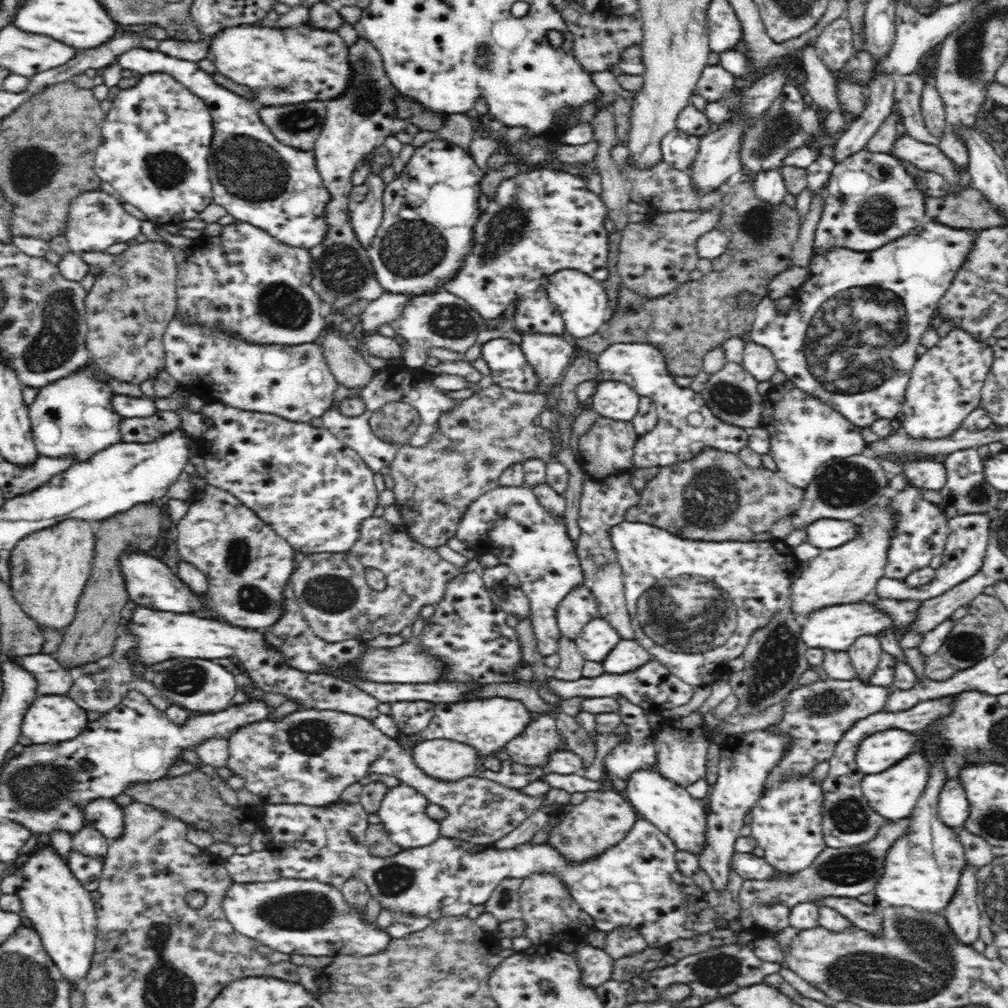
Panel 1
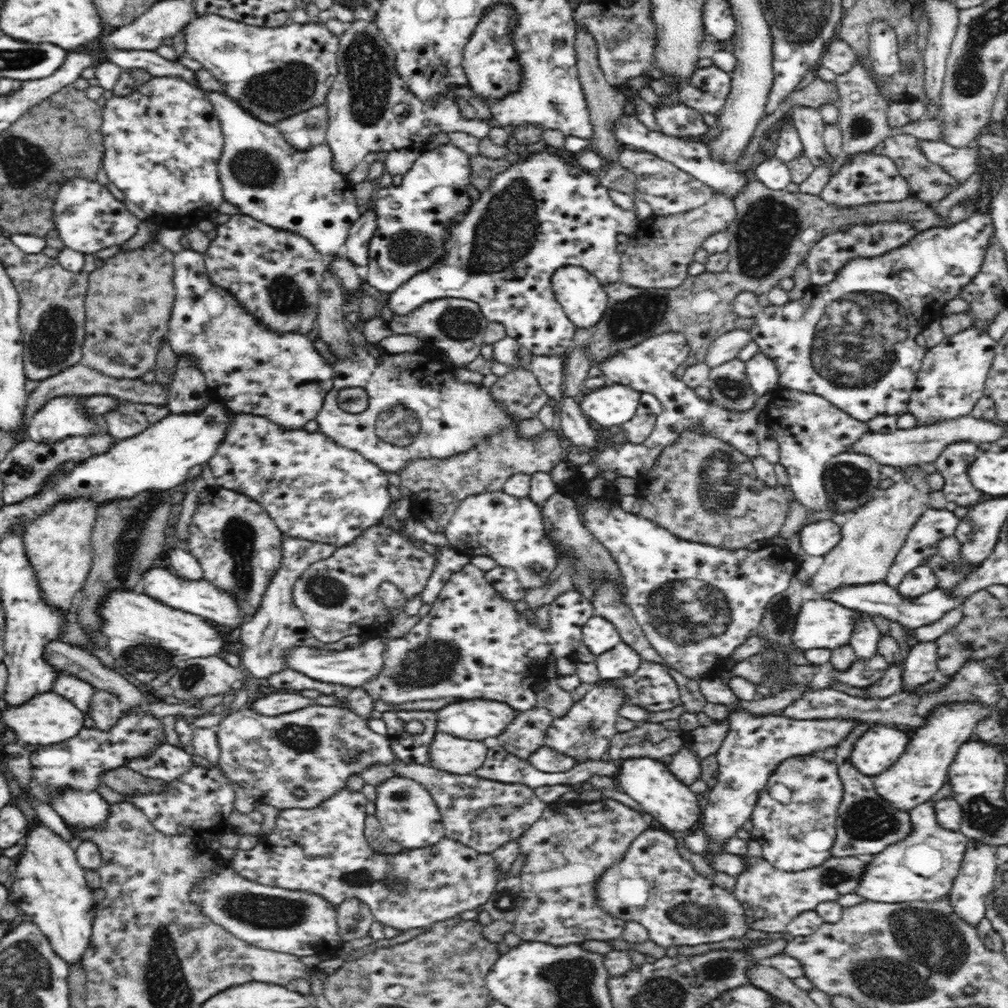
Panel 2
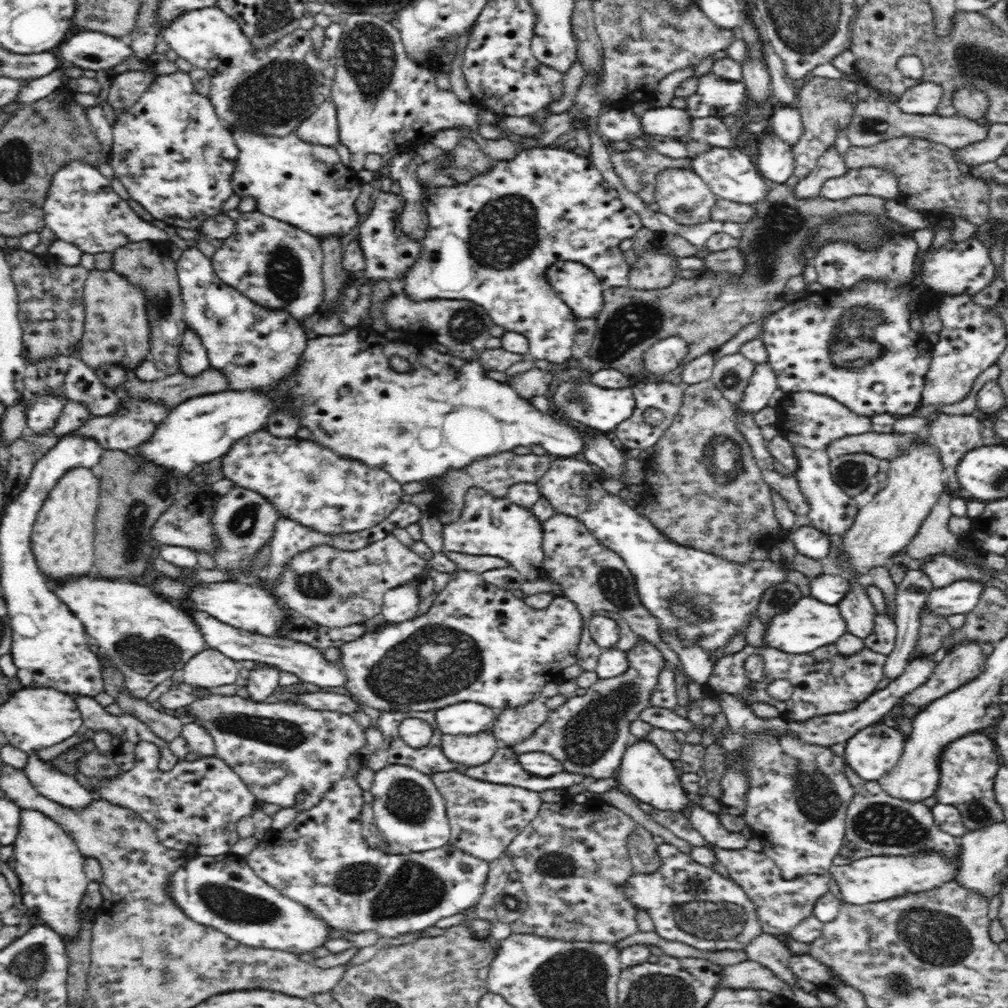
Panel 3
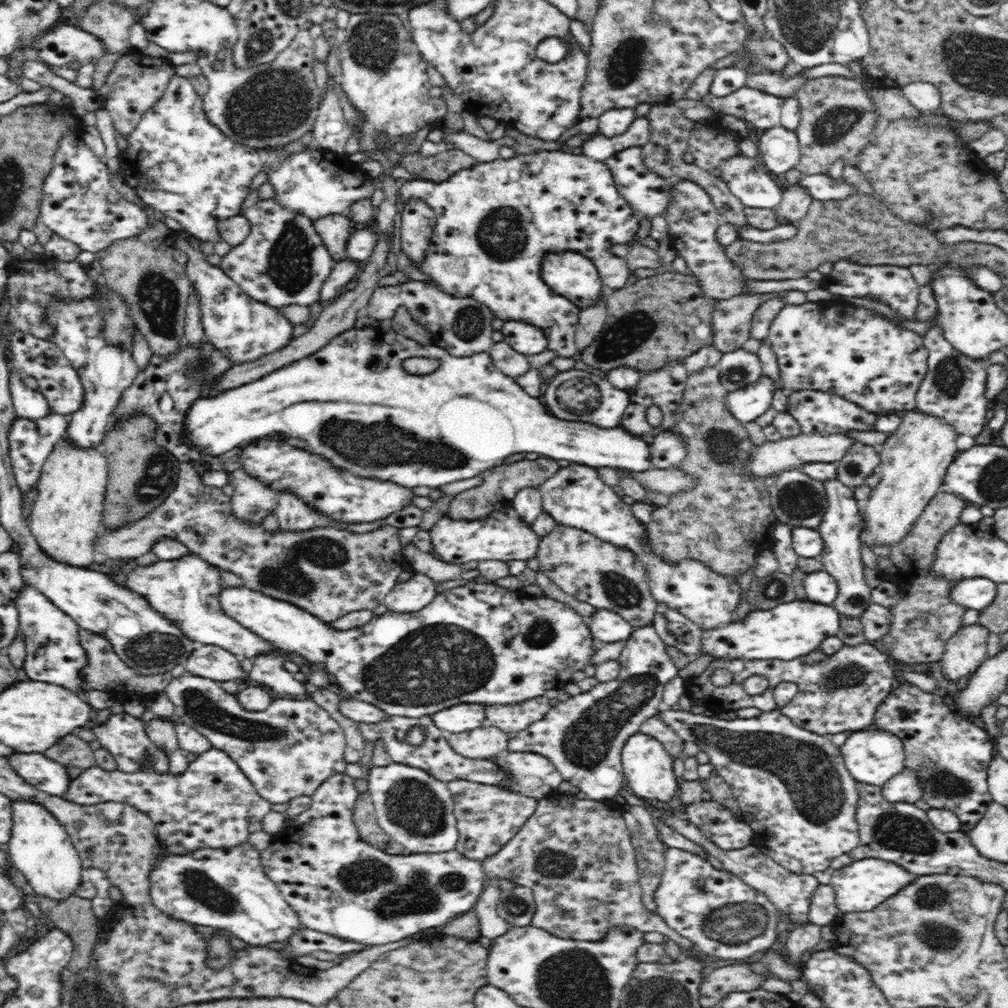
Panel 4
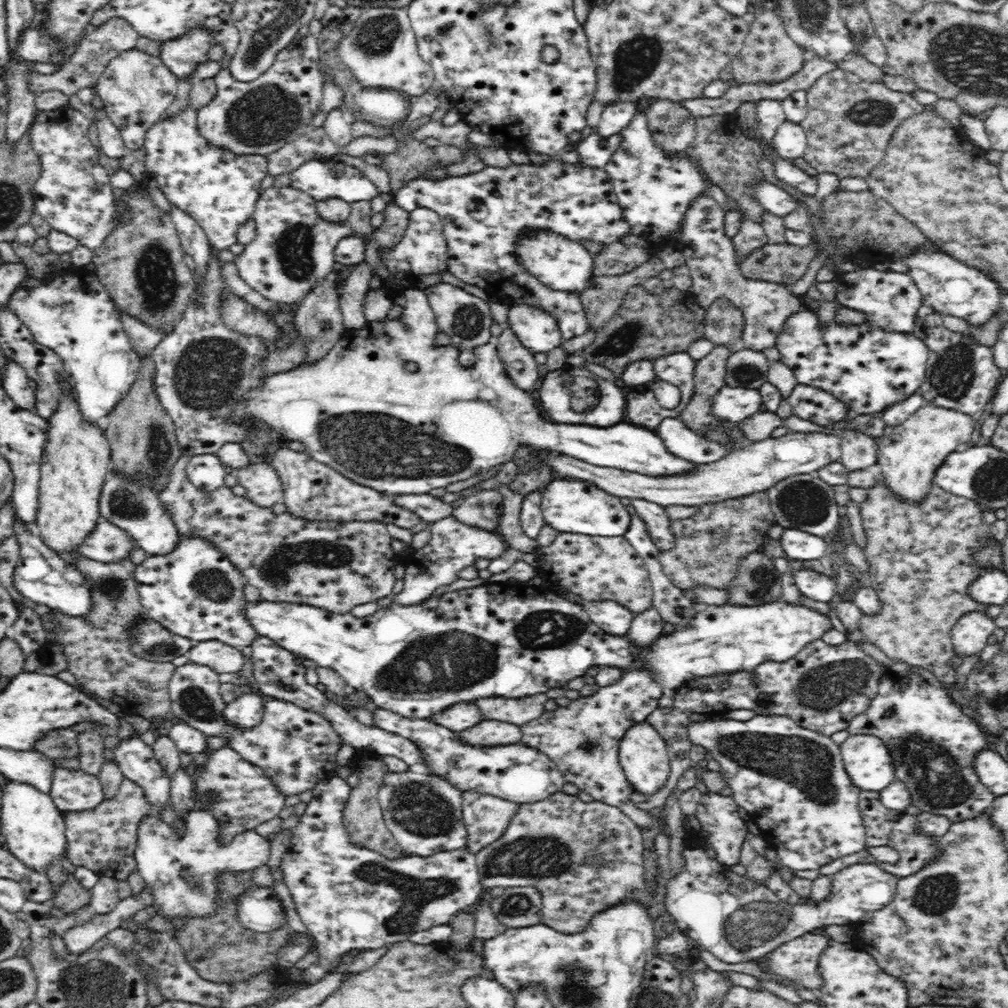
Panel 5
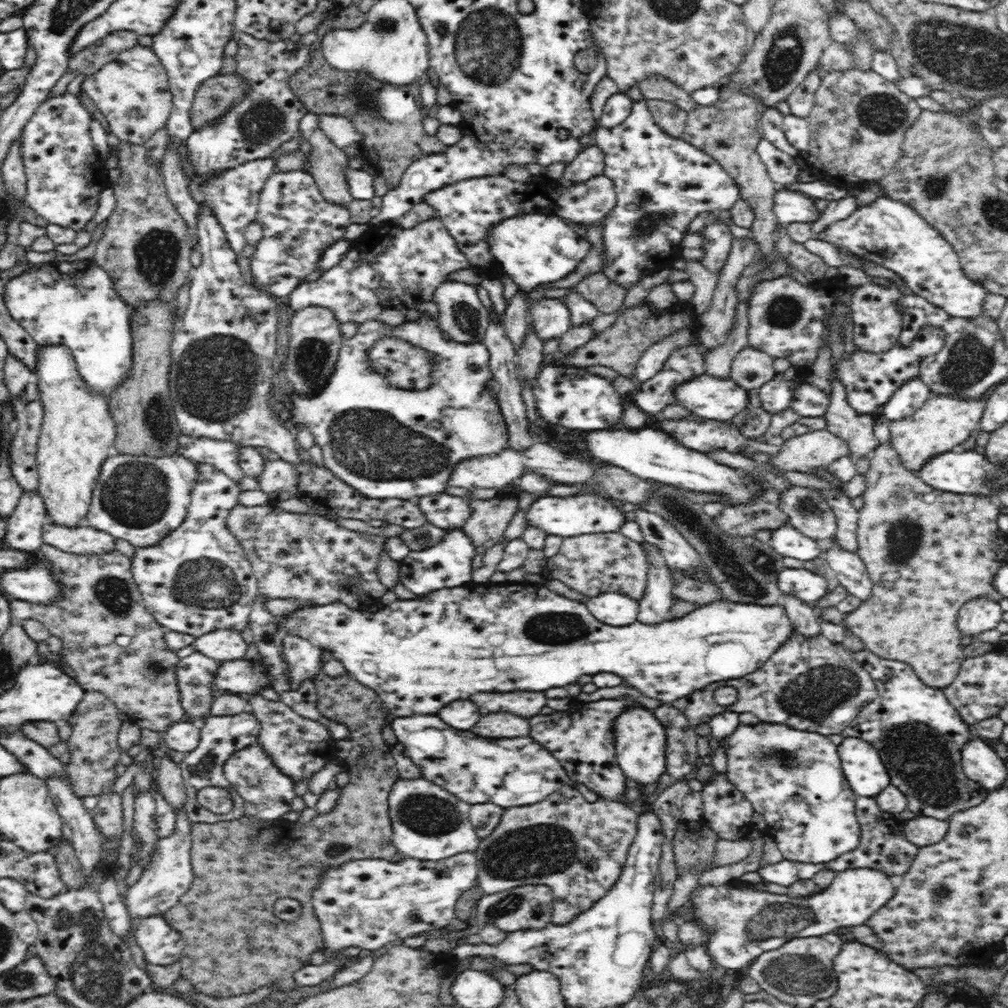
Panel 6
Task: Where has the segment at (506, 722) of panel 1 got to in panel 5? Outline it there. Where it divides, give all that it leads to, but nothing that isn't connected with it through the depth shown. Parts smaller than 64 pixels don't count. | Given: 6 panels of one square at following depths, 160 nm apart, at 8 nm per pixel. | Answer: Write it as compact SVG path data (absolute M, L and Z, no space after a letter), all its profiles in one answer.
M460 702L460 704L453 704L446 710L432 715L430 720L452 732L459 733L476 726L482 720L482 714L476 704Z

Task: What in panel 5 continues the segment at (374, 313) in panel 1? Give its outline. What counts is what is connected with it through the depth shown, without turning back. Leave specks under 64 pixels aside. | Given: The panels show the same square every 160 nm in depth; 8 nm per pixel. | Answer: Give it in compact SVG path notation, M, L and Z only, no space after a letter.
M552 158L542 164L515 164L507 167L486 165L475 173L451 176L433 181L418 178L407 182L393 194L392 202L406 212L415 208L429 208L437 212L443 224L443 233L448 245L448 268L450 274L462 282L485 290L490 299L502 301L509 307L528 305L542 308L556 320L562 333L562 340L570 340L590 330L590 323L584 312L579 293L564 292L547 288L534 275L530 275L516 257L516 242L524 230L549 230L561 234L574 242L592 240L602 244L620 241L622 234L628 232L628 223L624 221L622 207L619 205L613 189L612 179L605 169L592 168L580 163L564 163Z

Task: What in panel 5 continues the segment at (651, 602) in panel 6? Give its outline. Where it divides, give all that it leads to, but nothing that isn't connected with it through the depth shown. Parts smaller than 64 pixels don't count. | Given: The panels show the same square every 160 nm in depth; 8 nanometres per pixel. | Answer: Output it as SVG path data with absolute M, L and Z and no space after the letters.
M652 606L634 616L626 635L634 646L646 648L652 642L656 642L660 634L663 634L664 623L660 613Z

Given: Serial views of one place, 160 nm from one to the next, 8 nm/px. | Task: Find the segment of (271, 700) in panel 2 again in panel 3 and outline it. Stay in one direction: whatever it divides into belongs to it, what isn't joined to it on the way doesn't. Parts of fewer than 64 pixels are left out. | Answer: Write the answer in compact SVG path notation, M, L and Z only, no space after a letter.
M327 689L318 692L302 693L292 703L303 704L308 708L320 709L324 711L338 711L344 714L358 714L361 711L360 705L350 697L338 693L333 693Z

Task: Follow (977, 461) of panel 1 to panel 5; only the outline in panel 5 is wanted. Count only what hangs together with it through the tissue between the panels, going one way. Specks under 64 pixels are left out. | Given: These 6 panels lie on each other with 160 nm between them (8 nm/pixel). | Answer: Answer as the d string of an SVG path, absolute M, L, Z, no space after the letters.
M927 303L919 308L912 334L922 339L928 347L927 370L918 390L926 402L968 416L976 416L983 406L990 403L1004 377L994 363L993 349L981 346L971 336L945 328L940 313Z

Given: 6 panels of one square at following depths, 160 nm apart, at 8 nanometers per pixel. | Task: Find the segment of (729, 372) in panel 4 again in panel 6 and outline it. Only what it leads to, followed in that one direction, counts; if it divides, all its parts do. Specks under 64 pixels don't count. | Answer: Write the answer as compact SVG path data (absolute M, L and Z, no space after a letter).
M746 348L734 358L728 378L747 391L760 388L775 378L772 356L754 348Z

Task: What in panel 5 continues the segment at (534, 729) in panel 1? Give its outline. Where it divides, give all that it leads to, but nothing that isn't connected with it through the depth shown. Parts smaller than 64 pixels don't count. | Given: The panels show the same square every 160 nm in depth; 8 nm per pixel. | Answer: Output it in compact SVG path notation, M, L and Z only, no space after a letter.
M544 694L540 696L528 696L524 700L504 700L504 698L490 698L490 700L478 700L478 708L484 716L484 720L502 720L516 726L522 726L538 716L544 714L544 702L548 698Z

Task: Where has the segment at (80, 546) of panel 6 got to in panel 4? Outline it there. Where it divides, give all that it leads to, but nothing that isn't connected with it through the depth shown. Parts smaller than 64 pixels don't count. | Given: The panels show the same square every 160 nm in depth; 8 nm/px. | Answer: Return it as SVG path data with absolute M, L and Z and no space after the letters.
M180 464L172 492L144 518L120 528L102 526L94 550L102 552L108 558L135 559L150 552L160 538L173 538L181 542L190 553L197 554L202 560L210 562L220 570L228 570L240 576L248 588L295 604L328 623L333 623L350 612L373 611L380 606L407 566L400 544L400 533L396 527L382 526L378 530L362 534L346 529L338 530L334 526L322 526L302 532L282 532L278 528L275 533L268 533L261 524L248 524L238 520L232 514L231 496L224 494L221 488L203 485L200 475L189 464Z

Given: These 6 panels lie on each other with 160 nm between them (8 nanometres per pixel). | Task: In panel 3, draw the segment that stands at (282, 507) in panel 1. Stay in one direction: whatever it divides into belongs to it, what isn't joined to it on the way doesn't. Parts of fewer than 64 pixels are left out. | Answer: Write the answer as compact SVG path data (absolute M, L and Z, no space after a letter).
M268 428L236 441L221 457L223 478L267 498L279 516L323 534L363 531L380 524L401 503L405 492L384 469L342 457L316 441L277 438Z

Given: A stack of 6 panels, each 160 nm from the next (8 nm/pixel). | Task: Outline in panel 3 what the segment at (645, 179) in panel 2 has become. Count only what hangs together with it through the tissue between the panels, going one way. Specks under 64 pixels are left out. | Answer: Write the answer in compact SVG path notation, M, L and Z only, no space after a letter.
M668 167L657 172L654 196L661 213L684 225L710 221L712 207L717 201L717 196L700 176L690 169L678 167Z

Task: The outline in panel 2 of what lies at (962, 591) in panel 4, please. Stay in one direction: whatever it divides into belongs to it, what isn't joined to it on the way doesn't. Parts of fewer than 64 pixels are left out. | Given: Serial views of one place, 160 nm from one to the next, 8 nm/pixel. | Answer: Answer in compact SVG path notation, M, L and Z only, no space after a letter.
M884 582L876 584L864 584L856 586L842 586L842 588L836 588L828 594L824 594L826 599L830 599L846 608L858 610L859 612L866 612L870 616L883 616L889 621L896 621L902 624L905 628L920 628L920 626L926 626L926 624L932 624L936 620L940 620L946 612L952 610L953 608L960 608L964 599L953 598L949 591L946 589L936 588L926 592L926 594L921 594L916 598L904 598L898 589L893 586L886 585Z

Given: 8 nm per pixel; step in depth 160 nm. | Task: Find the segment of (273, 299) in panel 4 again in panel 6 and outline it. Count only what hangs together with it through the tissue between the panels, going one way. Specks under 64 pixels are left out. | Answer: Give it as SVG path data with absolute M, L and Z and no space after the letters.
M276 170L260 191L255 221L262 227L263 237L250 257L253 280L270 295L286 300L296 288L321 273L318 262L324 250L343 238L351 216L346 206L332 204L321 195L310 172Z

